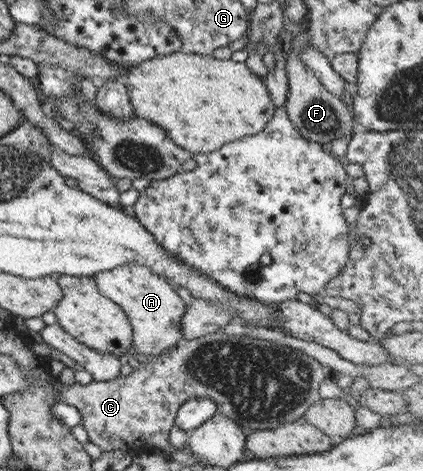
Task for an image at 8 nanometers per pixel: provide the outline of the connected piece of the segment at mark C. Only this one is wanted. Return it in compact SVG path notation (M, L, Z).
M219 331L212 332L211 334L206 334L205 336L200 336L199 338L192 338L191 340L182 339L177 343L175 349L163 354L162 356L155 356L153 358L147 357L144 364L139 364L138 368L133 370L128 376L119 376L111 380L104 381L93 381L88 384L71 384L71 386L65 386L61 384L59 377L52 380L53 387L57 391L57 397L61 403L70 405L72 408L75 408L75 411L79 413L81 417L81 426L85 429L87 433L87 439L89 443L97 445L102 451L111 451L111 450L121 450L126 448L142 448L146 446L147 448L159 448L159 450L169 450L169 432L171 430L171 425L174 424L174 419L176 411L178 410L181 404L185 404L189 398L207 398L215 404L215 411L219 414L228 416L231 422L235 422L241 430L245 431L244 436L249 436L249 432L255 430L271 430L277 428L279 424L291 423L300 418L302 414L311 407L315 401L319 401L319 394L317 393L318 386L320 386L322 379L325 377L326 369L323 366L319 365L319 362L316 362L315 359L307 357L307 354L301 353L299 349L293 349L292 346L287 346L280 344L279 342L266 341L261 339L252 339L248 336L243 335L227 335L220 333Z

